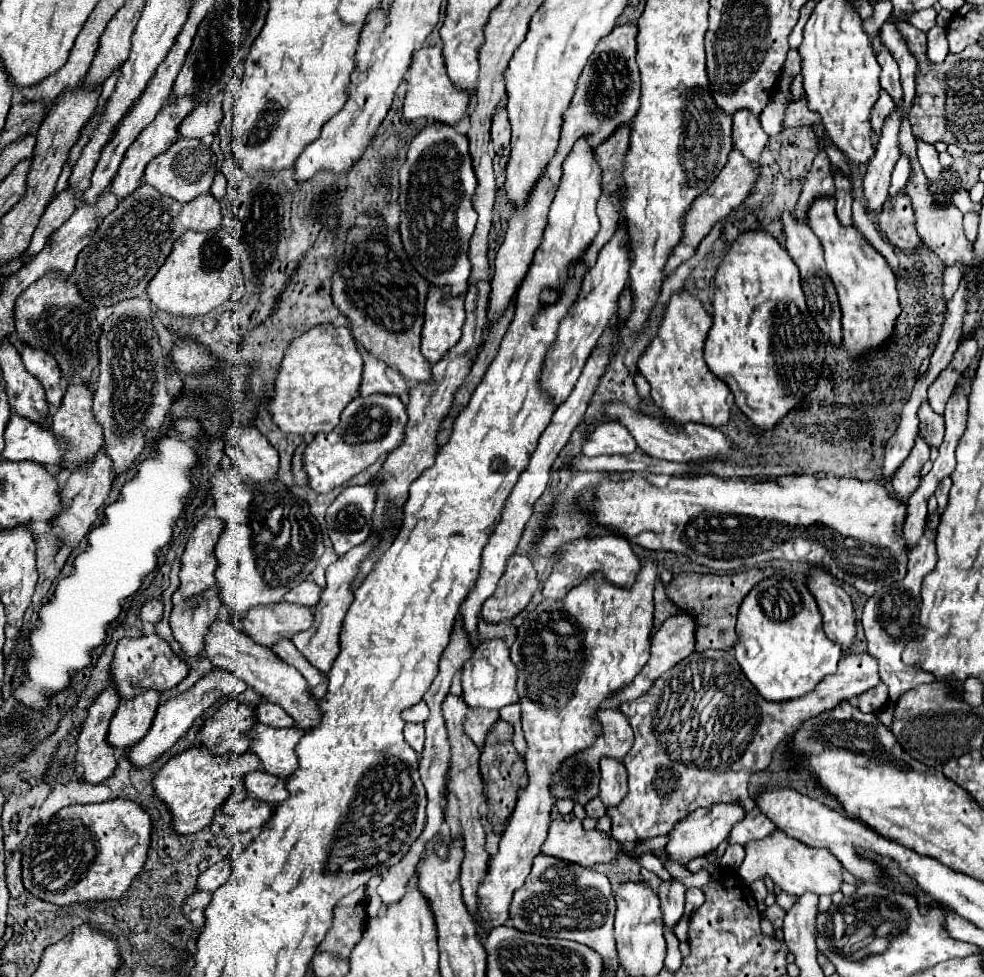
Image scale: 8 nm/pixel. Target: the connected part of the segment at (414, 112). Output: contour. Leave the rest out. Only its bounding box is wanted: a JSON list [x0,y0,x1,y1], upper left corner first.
[404,45,470,125]

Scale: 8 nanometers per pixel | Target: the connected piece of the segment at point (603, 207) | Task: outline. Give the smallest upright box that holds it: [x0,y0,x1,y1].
[588,195,616,263]

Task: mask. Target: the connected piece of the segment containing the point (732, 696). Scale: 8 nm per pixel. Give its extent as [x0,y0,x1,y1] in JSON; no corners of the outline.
[606,651,880,843]

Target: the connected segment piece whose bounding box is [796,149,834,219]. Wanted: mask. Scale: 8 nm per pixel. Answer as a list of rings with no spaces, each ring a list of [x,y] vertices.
[[[818,149],[814,165],[810,169],[810,173],[806,175],[806,183],[802,187],[802,195],[798,199],[798,209],[796,215],[798,217],[806,217],[806,209],[808,203],[812,203],[816,197],[820,195],[834,195],[834,177],[830,171],[830,159],[826,155],[824,149]]]

